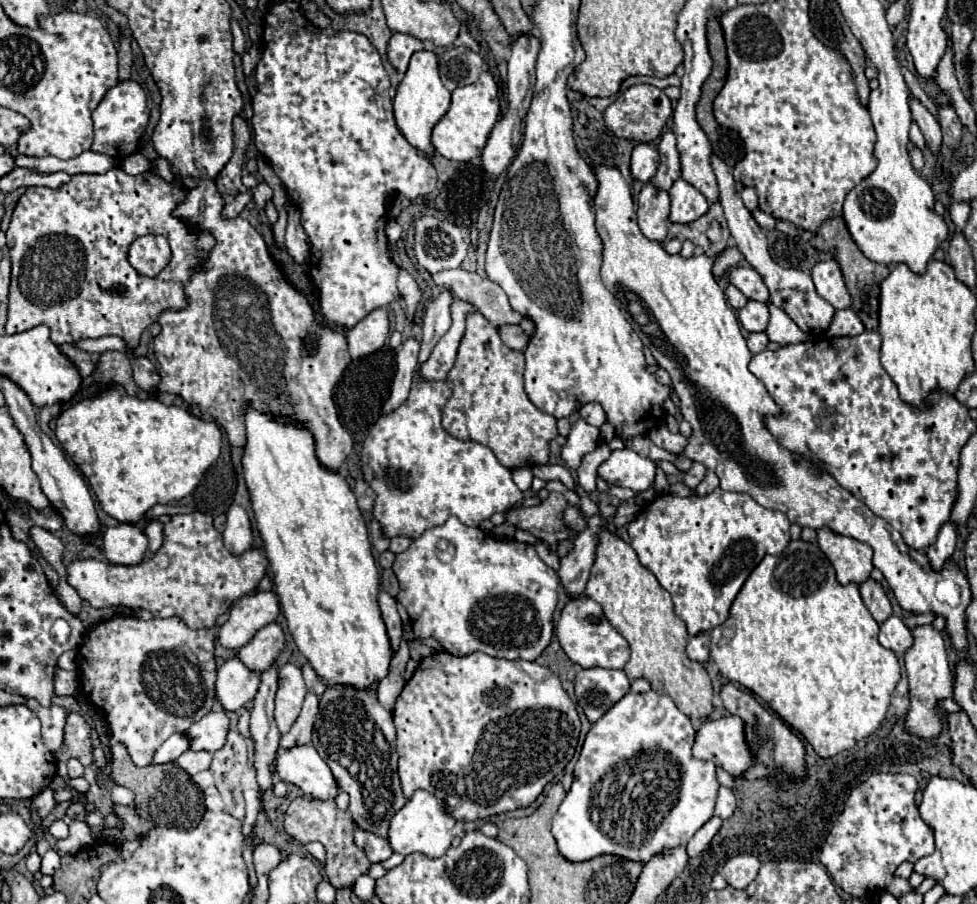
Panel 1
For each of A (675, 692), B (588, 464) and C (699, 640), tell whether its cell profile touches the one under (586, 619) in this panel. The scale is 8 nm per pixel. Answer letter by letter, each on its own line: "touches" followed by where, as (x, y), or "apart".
A: touches (612, 626)
B: apart
C: apart

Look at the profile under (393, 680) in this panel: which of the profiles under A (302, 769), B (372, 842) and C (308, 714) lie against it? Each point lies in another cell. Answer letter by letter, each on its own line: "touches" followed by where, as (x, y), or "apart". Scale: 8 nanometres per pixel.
A: apart
B: apart
C: apart

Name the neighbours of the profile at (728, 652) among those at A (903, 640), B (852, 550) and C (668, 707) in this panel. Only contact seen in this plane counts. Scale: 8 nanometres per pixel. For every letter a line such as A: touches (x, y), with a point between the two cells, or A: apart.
A: touches (883, 645)
B: touches (834, 568)
C: apart

